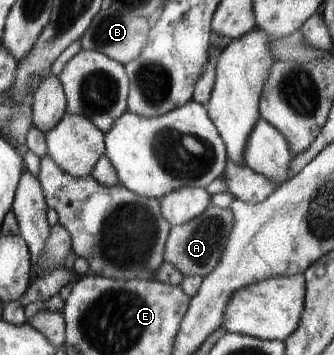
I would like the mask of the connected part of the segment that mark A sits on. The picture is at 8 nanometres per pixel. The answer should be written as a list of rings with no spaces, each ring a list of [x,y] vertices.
[[[209,205],[204,214],[199,214],[191,222],[181,226],[173,226],[172,233],[165,246],[165,262],[173,265],[185,276],[201,276],[205,279],[220,264],[224,256],[225,246],[232,236],[235,216],[230,209]]]

